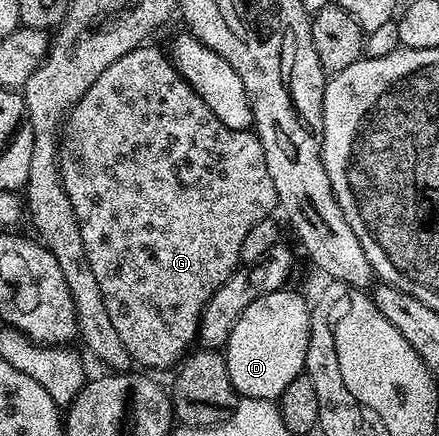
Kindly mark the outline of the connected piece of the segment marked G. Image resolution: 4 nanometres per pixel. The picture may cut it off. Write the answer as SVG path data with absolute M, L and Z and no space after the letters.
M135 46L129 54L125 54L125 58L117 58L117 62L113 62L113 66L109 66L109 70L105 70L105 74L101 74L97 78L97 82L93 82L93 86L89 86L89 90L85 90L85 94L81 94L71 111L67 113L67 119L64 120L59 137L59 173L61 174L61 182L65 186L65 194L69 194L69 202L73 206L73 214L79 223L81 230L81 242L85 246L85 258L89 258L89 266L93 270L93 278L97 278L97 286L101 286L101 294L105 298L105 310L109 310L109 319L113 322L113 327L117 329L117 334L121 337L121 342L125 342L125 350L130 354L132 361L140 369L153 370L151 368L171 368L174 369L188 355L189 349L196 343L199 334L199 319L205 310L205 306L209 302L209 298L213 298L213 294L224 284L225 281L240 267L241 261L241 244L245 239L245 234L261 222L263 219L270 217L276 211L279 199L277 198L277 190L273 190L273 178L269 178L269 166L265 166L265 150L261 146L259 137L254 131L248 130L229 130L229 126L225 126L221 122L217 122L213 110L209 110L209 106L205 106L205 102L201 102L201 98L189 86L189 82L185 82L185 78L171 63L171 57L166 51L163 52L159 48L147 48L151 46Z

